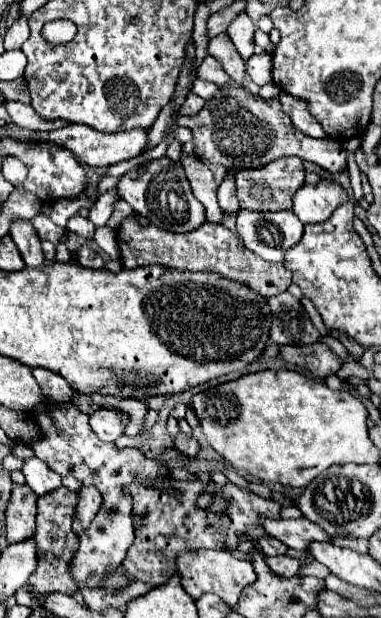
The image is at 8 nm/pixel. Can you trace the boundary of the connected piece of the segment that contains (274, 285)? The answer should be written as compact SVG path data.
M137 213L125 217L117 235L119 235L119 251L121 251L121 265L123 269L135 269L145 265L161 265L163 269L175 271L203 271L203 273L217 273L225 279L233 279L237 283L247 285L255 295L269 299L287 291L291 285L291 271L285 269L283 263L271 263L261 259L255 251L243 247L241 239L229 231L225 225L203 223L195 231L189 233L171 233L155 227L153 223L141 225L137 221Z

